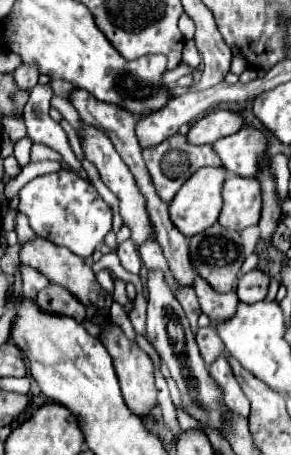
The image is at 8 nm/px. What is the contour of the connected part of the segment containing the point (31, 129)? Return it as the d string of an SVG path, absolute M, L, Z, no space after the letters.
M37 85L37 89L35 87L31 89L31 97L23 111L27 136L33 143L49 145L51 149L59 151L65 161L73 161L73 171L83 179L87 179L87 173L83 171L81 163L75 159L69 147L63 127L49 117L51 95L53 95L53 89L49 85Z

